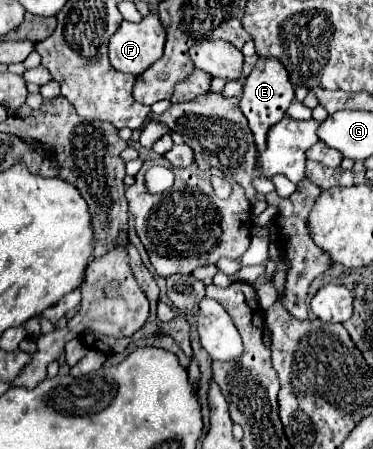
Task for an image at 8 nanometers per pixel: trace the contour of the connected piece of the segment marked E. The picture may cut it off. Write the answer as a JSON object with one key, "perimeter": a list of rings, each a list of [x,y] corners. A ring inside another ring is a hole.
{"perimeter":[[[258,59],[252,73],[244,81],[244,91],[242,91],[242,99],[240,99],[242,113],[246,115],[248,125],[254,133],[258,151],[264,151],[264,139],[268,135],[268,127],[276,125],[286,115],[286,109],[290,107],[292,99],[294,99],[294,87],[292,87],[292,83],[288,79],[288,71],[282,67],[282,63],[276,59]]]}

